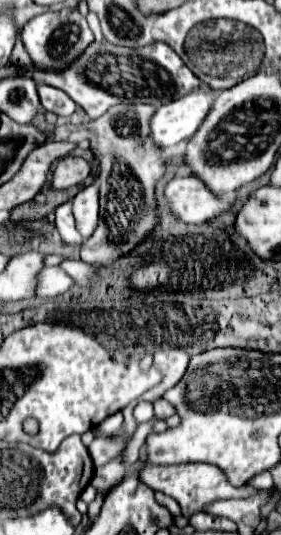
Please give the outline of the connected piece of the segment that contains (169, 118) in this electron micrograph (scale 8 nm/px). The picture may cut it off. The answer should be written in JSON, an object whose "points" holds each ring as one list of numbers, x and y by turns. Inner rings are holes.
{"points":[[201,84,201,88,193,94,159,106,149,120,155,146,167,148,191,138,191,134,197,132,197,126,201,126,205,114,209,112,213,98,215,94,211,92,211,88]]}

